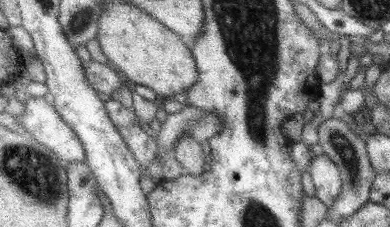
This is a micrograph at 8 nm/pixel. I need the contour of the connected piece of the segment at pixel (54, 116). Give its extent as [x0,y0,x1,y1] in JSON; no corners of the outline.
[16,95,86,163]

